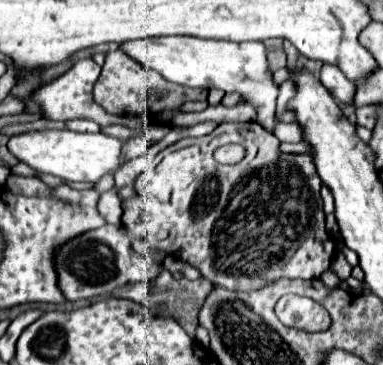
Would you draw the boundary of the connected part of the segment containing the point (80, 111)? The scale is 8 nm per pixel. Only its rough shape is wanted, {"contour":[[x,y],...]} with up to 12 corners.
{"contour":[[78,58],[34,90],[48,120],[88,118],[140,128],[142,118],[108,116],[94,100],[100,66]]}

